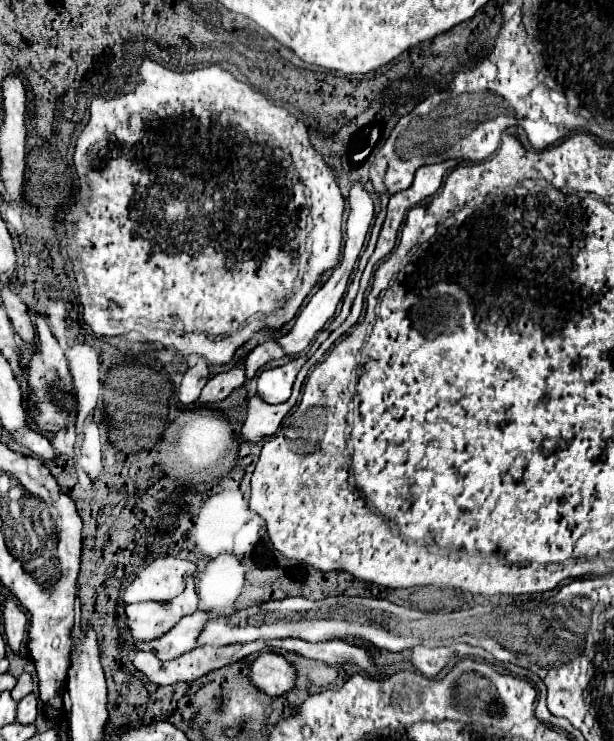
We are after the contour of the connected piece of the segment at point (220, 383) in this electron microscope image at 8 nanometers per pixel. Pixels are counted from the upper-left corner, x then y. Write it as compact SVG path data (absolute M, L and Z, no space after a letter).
M238 362L228 372L218 374L212 380L208 380L208 384L202 388L200 398L196 402L200 406L210 406L214 402L224 400L234 388L240 388L242 384L244 384L244 362Z

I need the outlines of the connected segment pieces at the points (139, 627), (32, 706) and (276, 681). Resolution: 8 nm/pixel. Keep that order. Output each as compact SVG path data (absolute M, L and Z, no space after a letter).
M186 580L186 588L168 604L138 602L124 608L124 622L128 632L136 640L152 640L170 630L182 616L196 612L198 596L192 580Z
M34 694L24 696L18 702L18 716L16 716L16 720L22 722L22 724L32 724L36 720L36 714L38 714L38 700L36 700L36 696Z
M262 652L248 668L248 680L256 686L256 690L268 696L280 696L294 688L296 672L290 662L286 662L280 654Z

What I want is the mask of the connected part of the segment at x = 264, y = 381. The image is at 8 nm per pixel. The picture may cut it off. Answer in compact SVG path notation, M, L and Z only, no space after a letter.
M300 355L288 364L274 368L274 370L264 370L258 376L258 396L268 402L268 404L280 404L290 398L292 384L296 374L300 372L302 366L312 355Z

